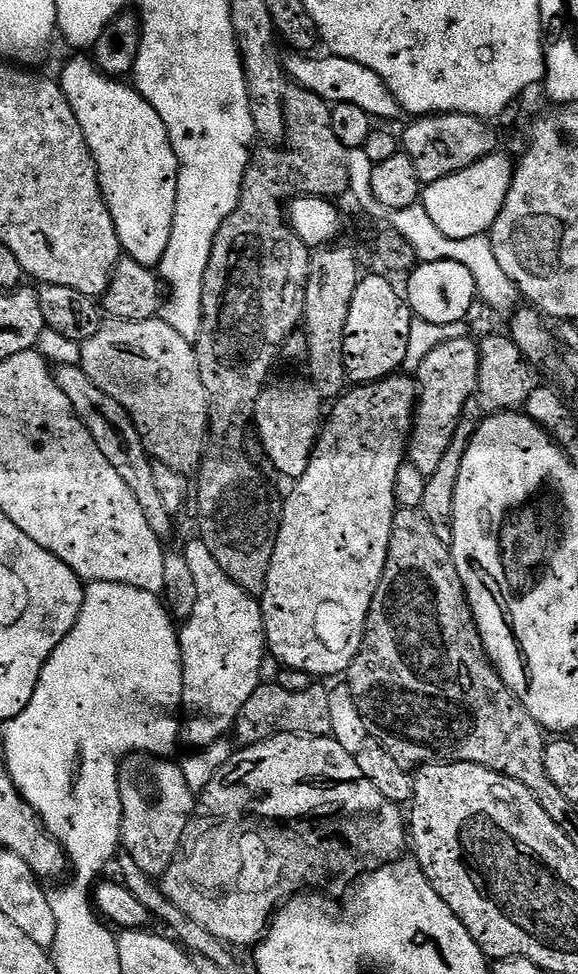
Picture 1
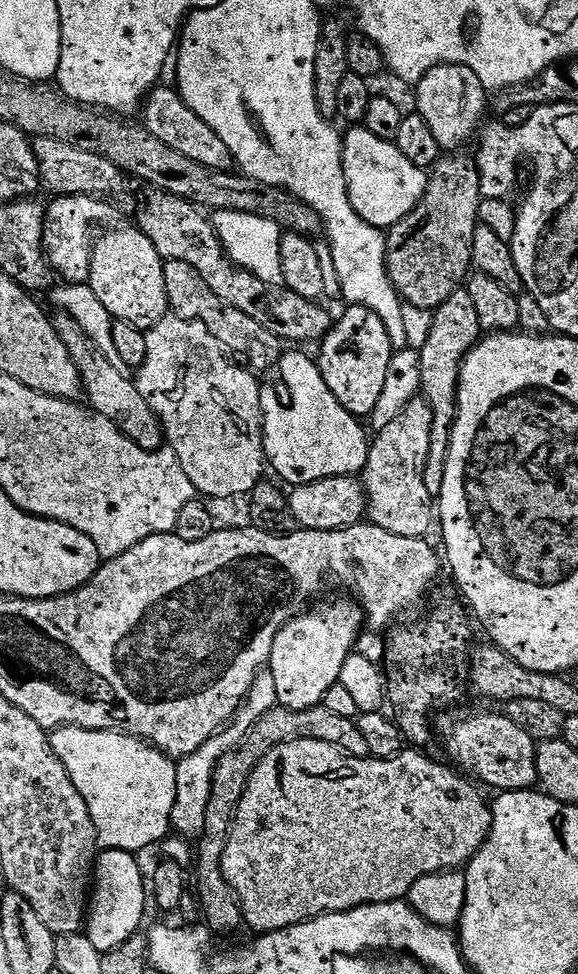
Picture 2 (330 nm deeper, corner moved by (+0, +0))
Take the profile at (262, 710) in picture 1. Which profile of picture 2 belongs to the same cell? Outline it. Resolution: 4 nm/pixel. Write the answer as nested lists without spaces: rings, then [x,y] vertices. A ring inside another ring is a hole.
[[[279,706],[272,708],[248,731],[248,736],[238,747],[233,748],[218,762],[214,770],[214,778],[210,788],[210,806],[206,806],[206,826],[204,835],[198,840],[198,855],[194,865],[194,892],[200,895],[200,904],[204,907],[203,923],[209,932],[236,932],[244,924],[244,915],[240,909],[238,898],[226,882],[226,874],[222,874],[222,854],[226,854],[226,842],[232,829],[232,819],[236,816],[238,802],[242,802],[242,794],[246,794],[246,786],[262,758],[274,750],[274,746],[285,744],[291,740],[321,740],[340,747],[350,756],[368,756],[366,738],[362,738],[362,730],[358,730],[356,720],[342,718],[324,707],[307,708],[306,710],[290,710]]]

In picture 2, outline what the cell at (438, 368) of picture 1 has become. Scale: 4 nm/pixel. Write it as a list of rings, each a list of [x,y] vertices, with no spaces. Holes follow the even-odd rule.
[[[422,398],[411,400],[390,422],[390,426],[375,433],[368,450],[368,461],[362,473],[364,493],[368,495],[367,519],[390,530],[390,534],[402,534],[402,538],[424,538],[434,528],[434,497],[426,490],[426,458],[430,454],[430,430],[432,429],[432,411]]]

